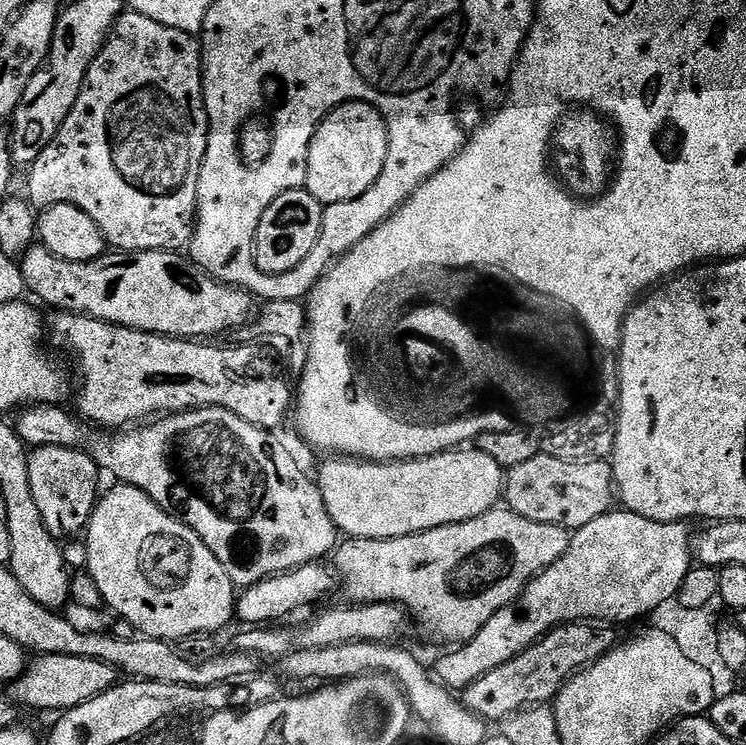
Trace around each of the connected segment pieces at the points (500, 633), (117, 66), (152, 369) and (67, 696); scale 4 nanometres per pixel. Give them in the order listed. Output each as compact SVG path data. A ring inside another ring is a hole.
M613 510L602 518L594 518L594 522L586 522L586 526L571 533L562 558L529 580L515 604L507 604L498 610L498 614L494 614L494 618L490 618L490 622L486 622L486 626L482 626L482 630L478 630L478 634L467 644L449 651L452 652L449 656L437 658L436 672L434 668L436 683L443 684L449 690L463 690L482 674L522 654L560 624L569 624L575 620L605 620L608 624L625 626L631 620L640 620L650 615L667 600L675 601L680 595L686 574L694 566L694 536L688 533L688 528L689 525L684 522L654 522L627 510Z
M131 10L120 13L112 28L112 35L102 46L102 50L94 58L90 70L84 79L82 90L58 134L38 154L38 158L27 169L28 193L26 199L33 209L43 210L55 204L69 204L86 210L98 222L98 230L102 230L105 245L118 252L180 252L192 243L192 231L196 229L196 195L198 194L198 174L200 163L206 154L208 145L208 129L210 127L210 109L204 104L204 73L202 71L202 49L200 41L191 32L174 30L170 26L162 26L162 22L154 22L154 18L146 18L146 14L138 14Z
M57 311L55 313L56 316L52 320L50 320L50 340L52 336L52 340L54 343L57 344L60 348L65 348L66 351L72 352L72 356L74 359L76 359L76 372L78 375L80 375L80 397L77 398L76 404L80 409L78 409L79 415L83 417L87 423L93 425L93 426L99 426L101 424L101 429L104 430L124 430L127 429L129 426L136 426L139 425L141 422L147 421L149 418L159 418L165 414L171 414L174 412L188 412L192 408L225 408L226 410L230 410L234 414L238 414L242 417L243 420L246 422L250 422L254 426L258 426L259 428L267 428L269 430L276 430L276 427L279 426L280 423L283 422L284 419L289 419L290 413L293 411L294 408L294 388L292 385L292 388L290 385L287 384L286 381L283 380L280 376L268 376L268 372L266 369L263 368L262 365L260 365L260 360L258 357L256 357L256 352L252 348L211 348L211 343L208 342L197 342L195 339L177 339L173 338L171 336L156 336L153 332L139 332L138 330L134 330L133 328L123 328L122 326L118 326L117 324L107 324L106 322L102 322L101 320L91 320L89 316L77 316L74 312L61 312Z
M41 656L27 665L23 673L11 681L10 696L17 705L28 708L45 708L52 712L55 708L67 710L94 698L100 692L110 690L118 683L118 673L114 666L101 660L91 660L85 656Z

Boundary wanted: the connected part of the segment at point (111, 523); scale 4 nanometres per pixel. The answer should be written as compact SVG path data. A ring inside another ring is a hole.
M122 483L115 487L99 497L86 529L86 572L100 591L101 601L109 604L130 627L137 628L141 637L149 640L177 642L187 636L200 636L203 632L220 632L228 623L233 623L238 588L230 574L222 570L222 562L210 554L206 542L202 542L179 515L158 507L142 490Z

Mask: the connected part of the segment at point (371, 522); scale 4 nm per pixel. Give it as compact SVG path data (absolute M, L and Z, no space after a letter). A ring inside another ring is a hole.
M449 450L447 452L435 452L433 456L417 456L415 460L390 460L387 462L373 462L371 460L361 460L359 458L328 458L320 468L318 475L318 487L322 498L326 502L326 510L330 518L334 521L337 529L345 537L357 540L389 540L390 538L402 538L403 536L413 536L426 530L441 528L447 524L457 524L478 518L482 514L492 511L501 503L503 495L503 481L506 475L505 469L500 467L490 454L482 454L479 450L464 452L465 450Z

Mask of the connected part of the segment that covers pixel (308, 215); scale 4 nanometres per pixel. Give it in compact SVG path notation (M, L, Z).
M303 188L286 190L286 194L278 194L270 206L266 206L266 214L262 214L262 222L258 222L258 230L254 234L252 253L254 262L262 274L277 276L286 274L314 250L318 238L322 234L322 218L325 207L317 198Z

